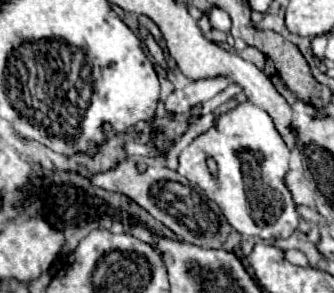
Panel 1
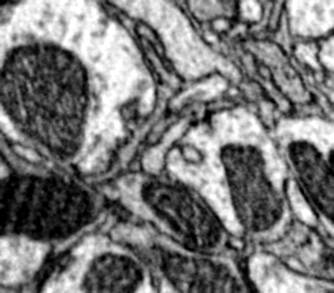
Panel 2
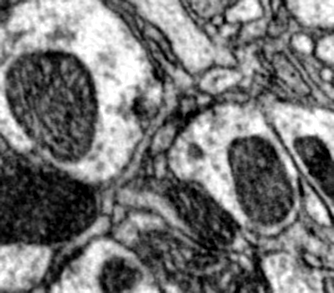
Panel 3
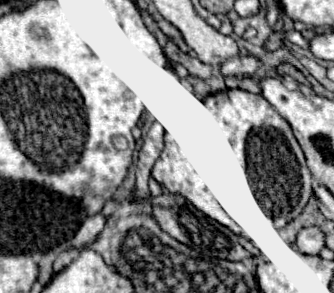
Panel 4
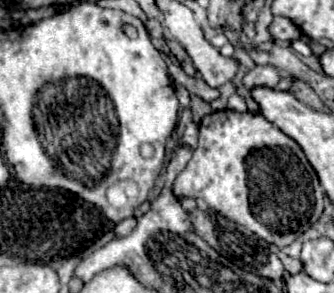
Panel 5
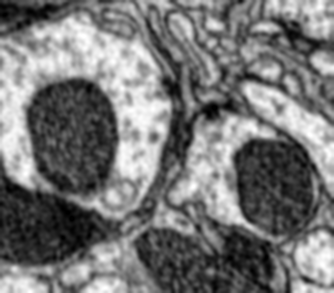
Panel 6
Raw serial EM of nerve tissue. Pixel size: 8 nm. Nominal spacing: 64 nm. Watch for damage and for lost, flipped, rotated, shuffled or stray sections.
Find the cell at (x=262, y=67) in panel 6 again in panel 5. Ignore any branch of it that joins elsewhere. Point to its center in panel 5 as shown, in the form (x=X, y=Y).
(x=260, y=76)

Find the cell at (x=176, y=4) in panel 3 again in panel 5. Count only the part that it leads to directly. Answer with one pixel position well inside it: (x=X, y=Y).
(x=216, y=69)

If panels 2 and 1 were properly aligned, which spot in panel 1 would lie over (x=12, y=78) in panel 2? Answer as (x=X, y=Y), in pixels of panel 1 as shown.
(x=17, y=77)

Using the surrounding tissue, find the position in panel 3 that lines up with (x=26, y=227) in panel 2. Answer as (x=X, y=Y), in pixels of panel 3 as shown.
(x=34, y=226)

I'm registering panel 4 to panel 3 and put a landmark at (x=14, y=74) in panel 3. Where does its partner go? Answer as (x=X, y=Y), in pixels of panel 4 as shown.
(x=2, y=82)

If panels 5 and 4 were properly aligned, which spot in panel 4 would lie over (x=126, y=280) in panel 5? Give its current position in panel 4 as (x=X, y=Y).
(x=93, y=278)

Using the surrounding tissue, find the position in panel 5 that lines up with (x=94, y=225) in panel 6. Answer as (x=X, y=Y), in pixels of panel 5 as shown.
(x=97, y=225)

